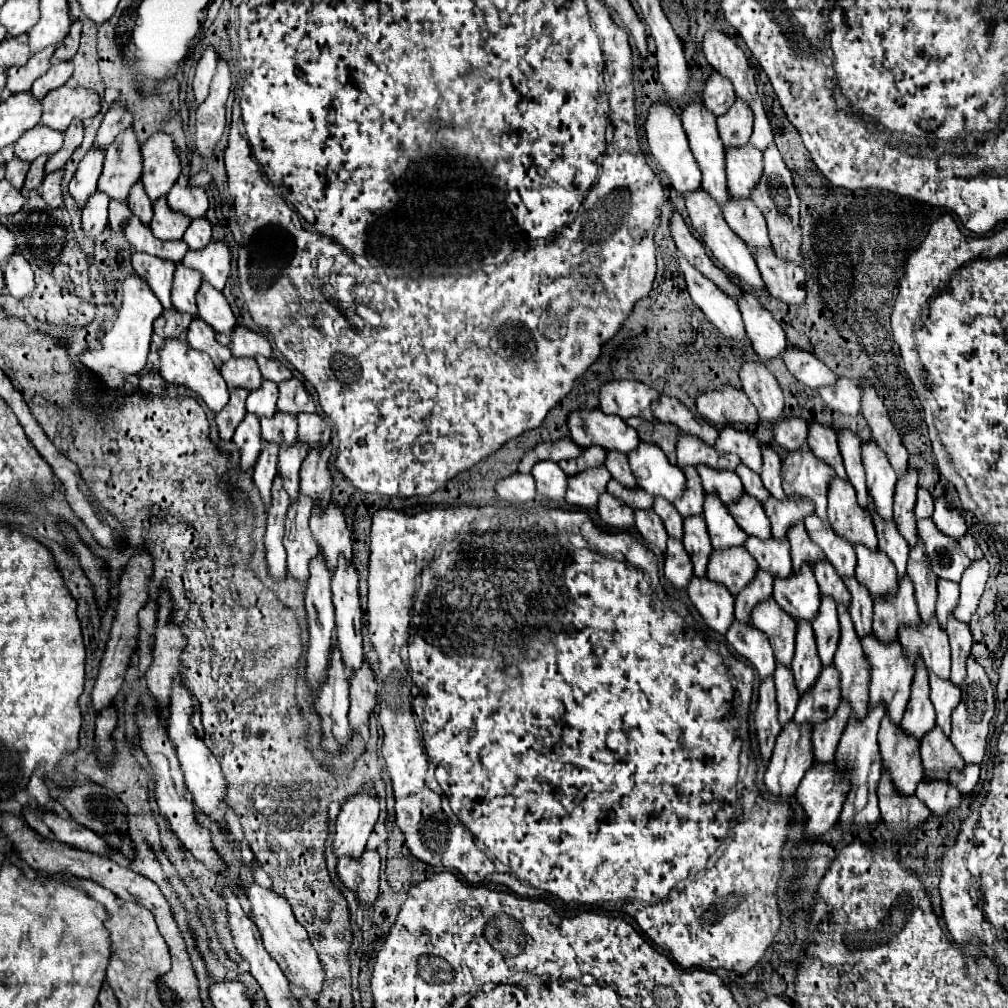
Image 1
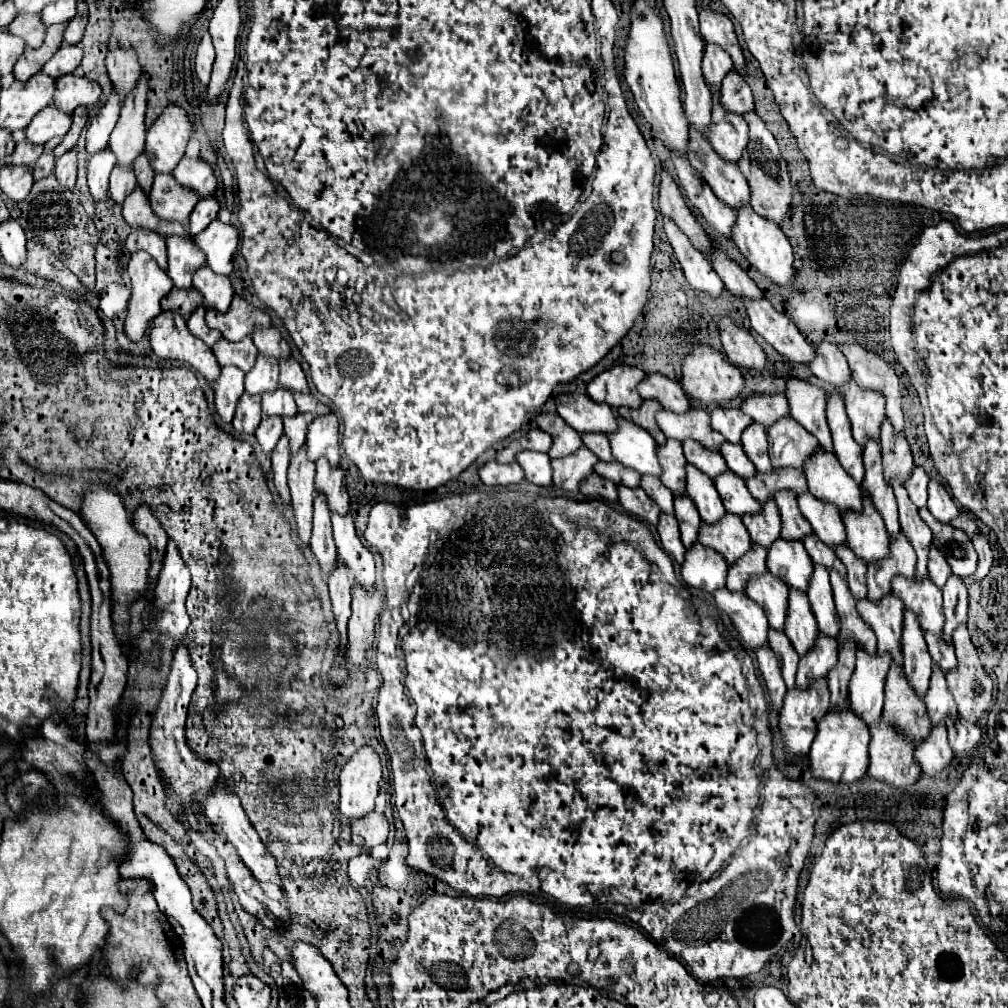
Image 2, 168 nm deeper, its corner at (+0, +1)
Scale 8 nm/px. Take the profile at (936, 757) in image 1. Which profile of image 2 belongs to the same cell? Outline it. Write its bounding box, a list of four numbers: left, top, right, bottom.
[924,666,958,726]

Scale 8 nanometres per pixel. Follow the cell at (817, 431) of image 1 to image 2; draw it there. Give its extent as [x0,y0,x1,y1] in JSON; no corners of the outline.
[786,380,834,452]

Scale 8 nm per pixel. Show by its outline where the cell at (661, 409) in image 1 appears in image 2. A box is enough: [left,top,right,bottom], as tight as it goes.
[638,374,692,414]

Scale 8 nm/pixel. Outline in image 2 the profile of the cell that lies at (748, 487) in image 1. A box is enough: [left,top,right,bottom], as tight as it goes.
[720,442,756,480]

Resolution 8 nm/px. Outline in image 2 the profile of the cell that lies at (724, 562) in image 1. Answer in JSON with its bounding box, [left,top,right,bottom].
[698,514,752,564]

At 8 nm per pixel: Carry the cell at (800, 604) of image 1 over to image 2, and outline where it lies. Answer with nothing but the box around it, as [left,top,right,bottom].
[766,540,814,592]

